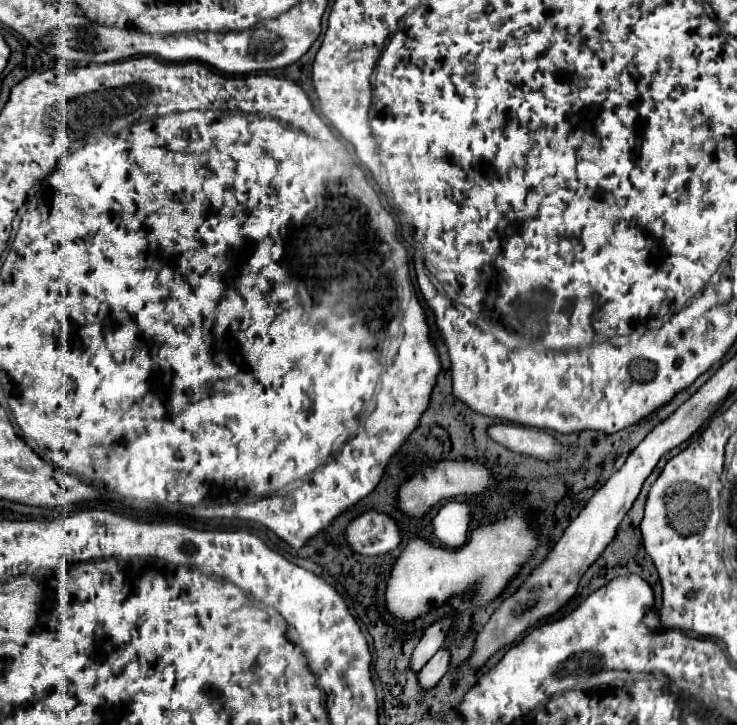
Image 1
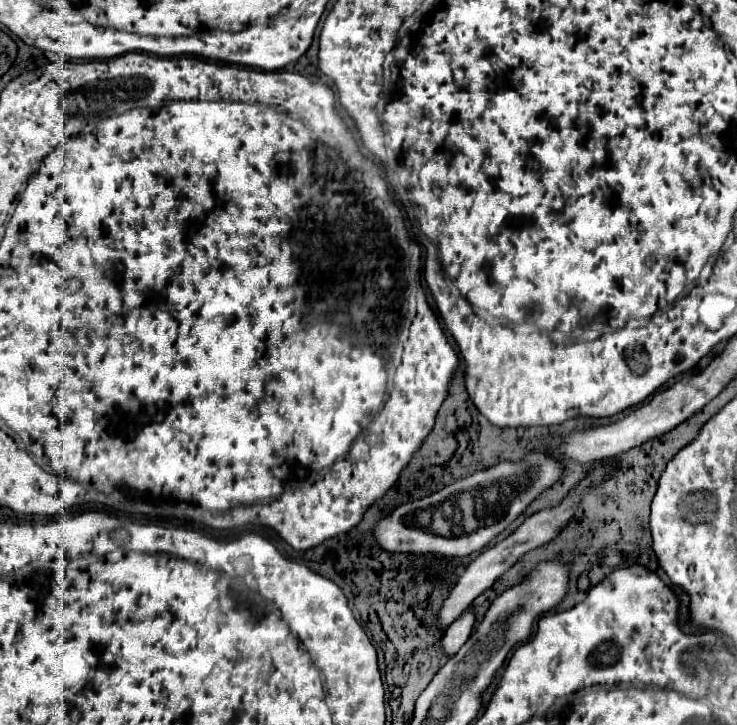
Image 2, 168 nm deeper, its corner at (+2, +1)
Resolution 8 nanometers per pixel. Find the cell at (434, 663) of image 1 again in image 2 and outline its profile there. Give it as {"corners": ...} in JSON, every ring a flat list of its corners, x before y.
{"corners":[[469,608,457,618,457,622,453,622,445,630,445,634,441,638,441,648,443,648,445,656,451,658,457,654,457,650,467,642,469,634,473,630,473,624,475,624,475,614,473,614,473,608]]}

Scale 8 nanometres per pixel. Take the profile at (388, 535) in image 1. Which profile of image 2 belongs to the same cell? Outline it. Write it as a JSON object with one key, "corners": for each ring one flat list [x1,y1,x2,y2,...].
{"corners":[[539,450,527,454,519,462,501,462,489,470,445,486,427,498,395,508,375,524,375,542,387,552,437,552,443,556,467,556,481,550,491,538,501,534,525,510,525,506,559,476,559,462,551,454,545,460,545,452]]}

